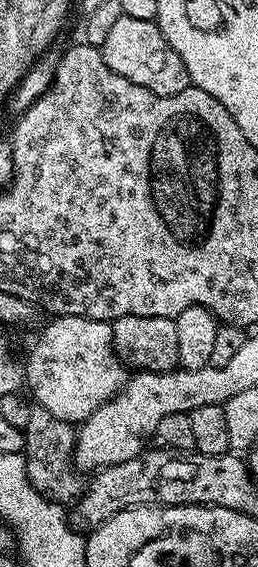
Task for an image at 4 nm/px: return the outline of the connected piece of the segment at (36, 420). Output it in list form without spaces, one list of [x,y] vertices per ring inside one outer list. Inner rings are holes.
[[[35,404],[28,415],[26,434],[26,478],[30,485],[36,487],[40,496],[48,498],[55,503],[73,503],[84,492],[84,477],[76,471],[74,464],[74,438],[76,429],[69,421],[56,419],[44,407]],[[82,477],[83,481],[82,481]],[[67,501],[67,502],[66,502]]]

